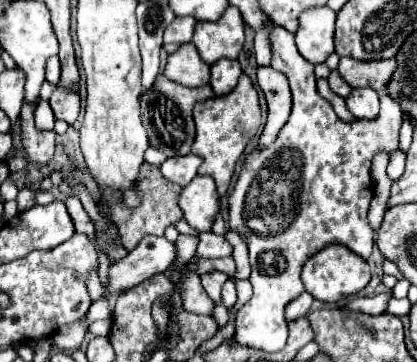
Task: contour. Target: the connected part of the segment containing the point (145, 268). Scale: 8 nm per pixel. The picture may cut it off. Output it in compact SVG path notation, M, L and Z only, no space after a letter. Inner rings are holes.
M145 235L135 251L109 267L107 283L103 285L103 297L107 299L113 293L119 295L153 277L155 273L165 271L173 263L173 259L175 245L171 245L165 237Z

